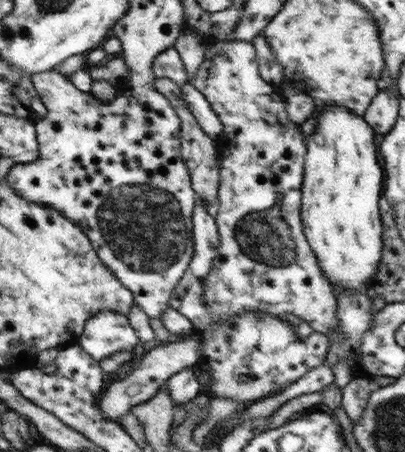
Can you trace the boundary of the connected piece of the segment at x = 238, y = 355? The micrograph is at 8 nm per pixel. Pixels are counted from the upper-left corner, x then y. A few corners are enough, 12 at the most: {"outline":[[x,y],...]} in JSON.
{"outline":[[197,197],[195,252],[171,306],[202,331],[211,393],[248,407],[322,365],[330,339],[277,315],[217,323],[203,280],[219,255]]}

